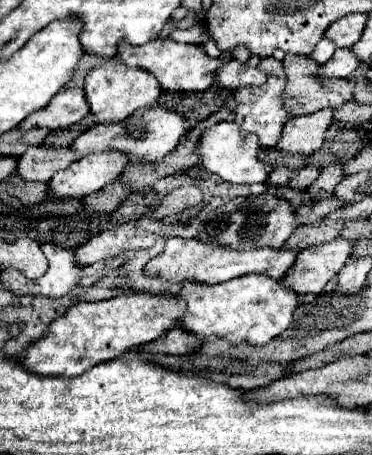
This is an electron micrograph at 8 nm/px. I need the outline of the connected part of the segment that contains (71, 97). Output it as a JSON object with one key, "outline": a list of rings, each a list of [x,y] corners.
{"outline":[[[64,89],[54,95],[54,99],[40,111],[32,113],[20,129],[66,129],[88,115],[88,103],[84,99],[84,89]]]}

